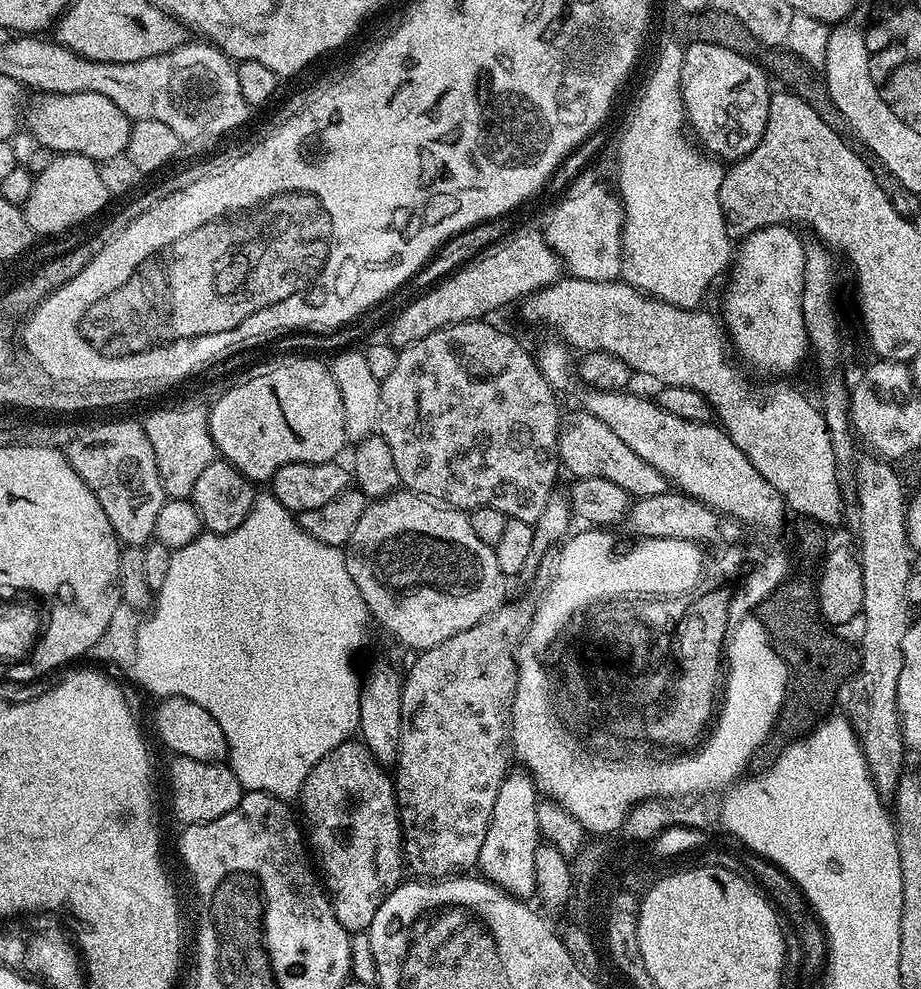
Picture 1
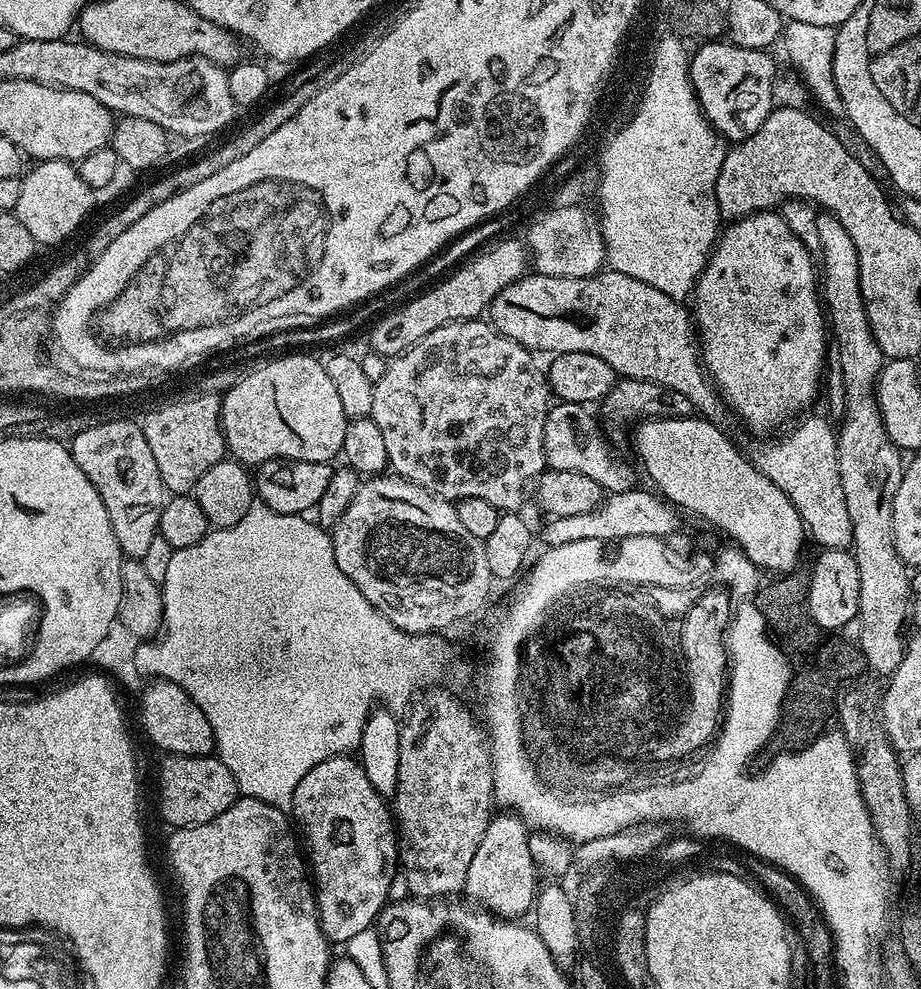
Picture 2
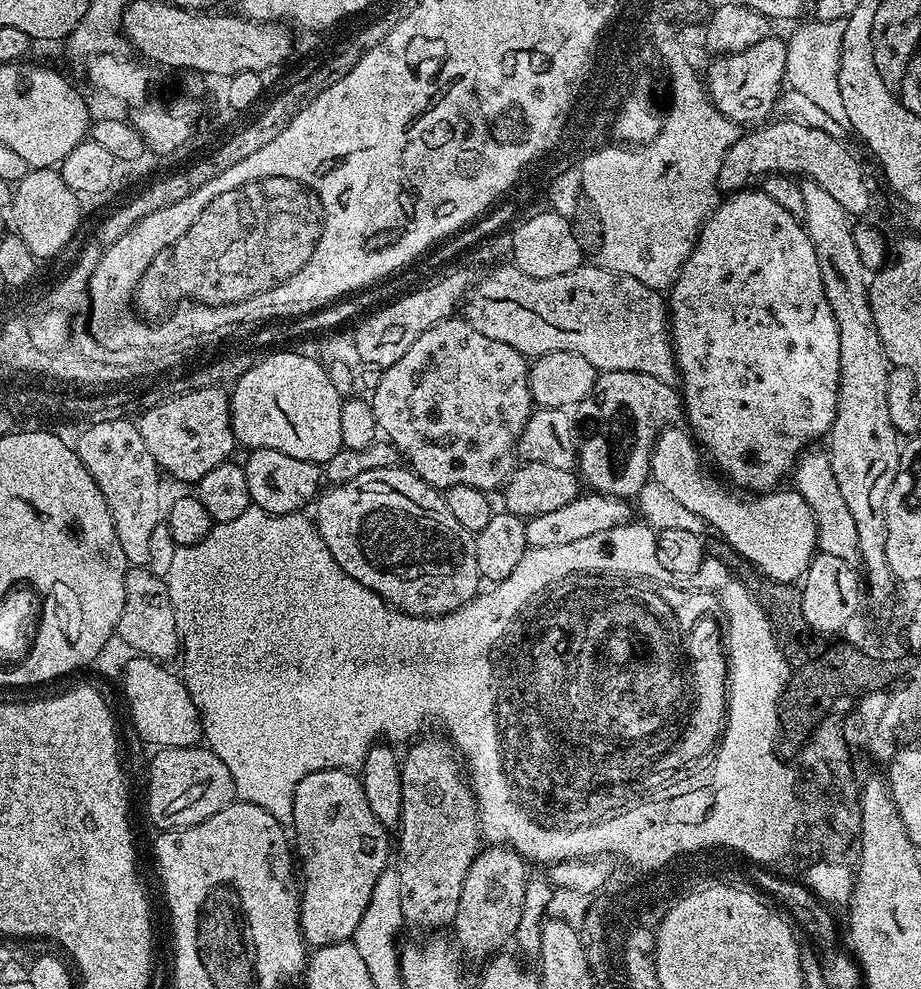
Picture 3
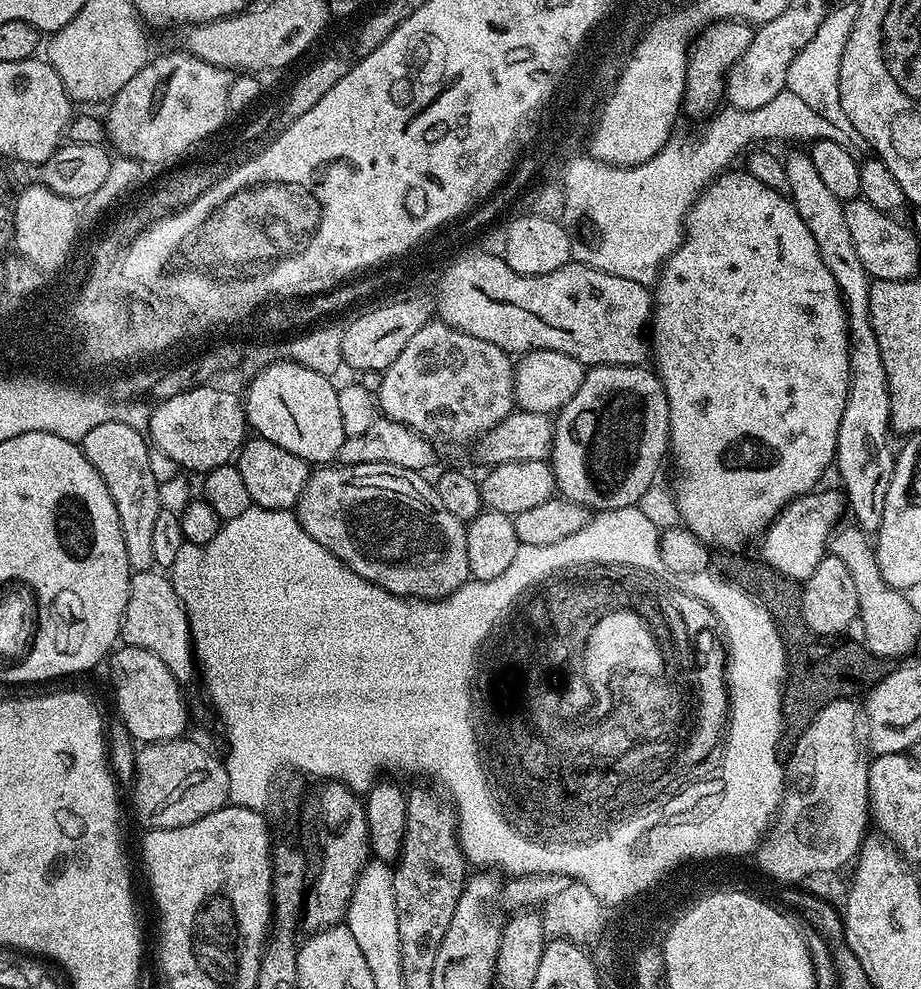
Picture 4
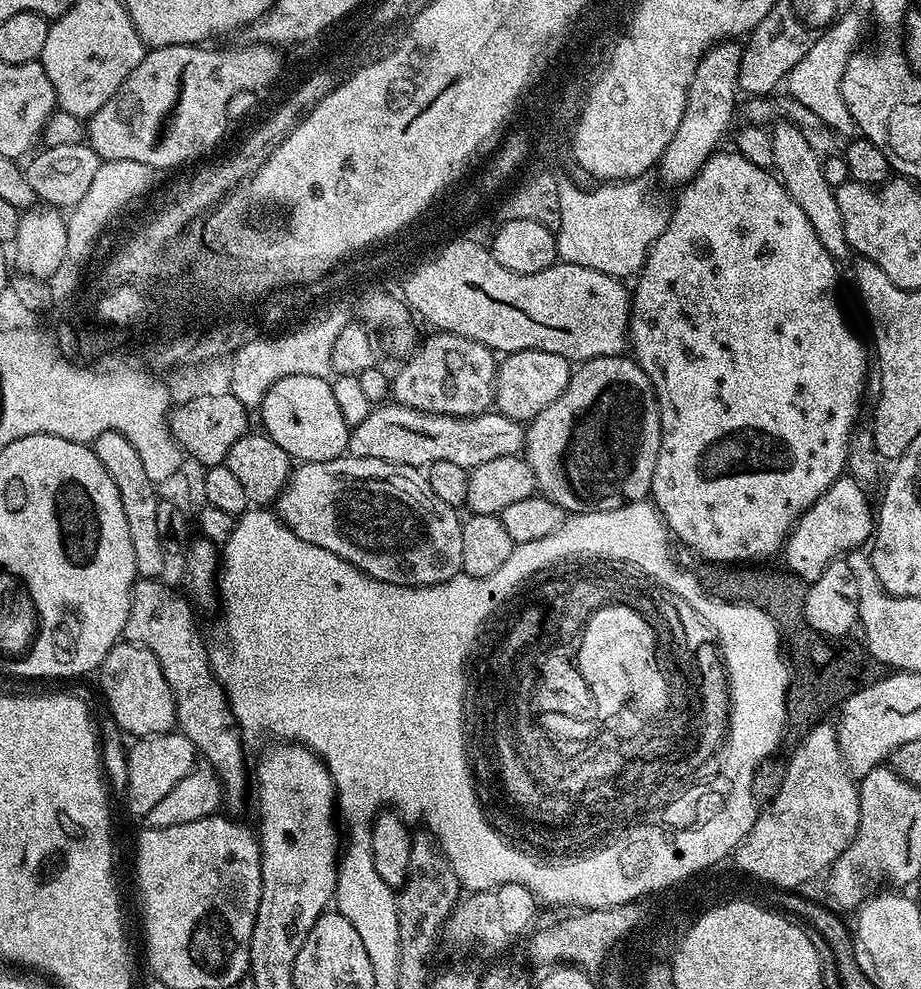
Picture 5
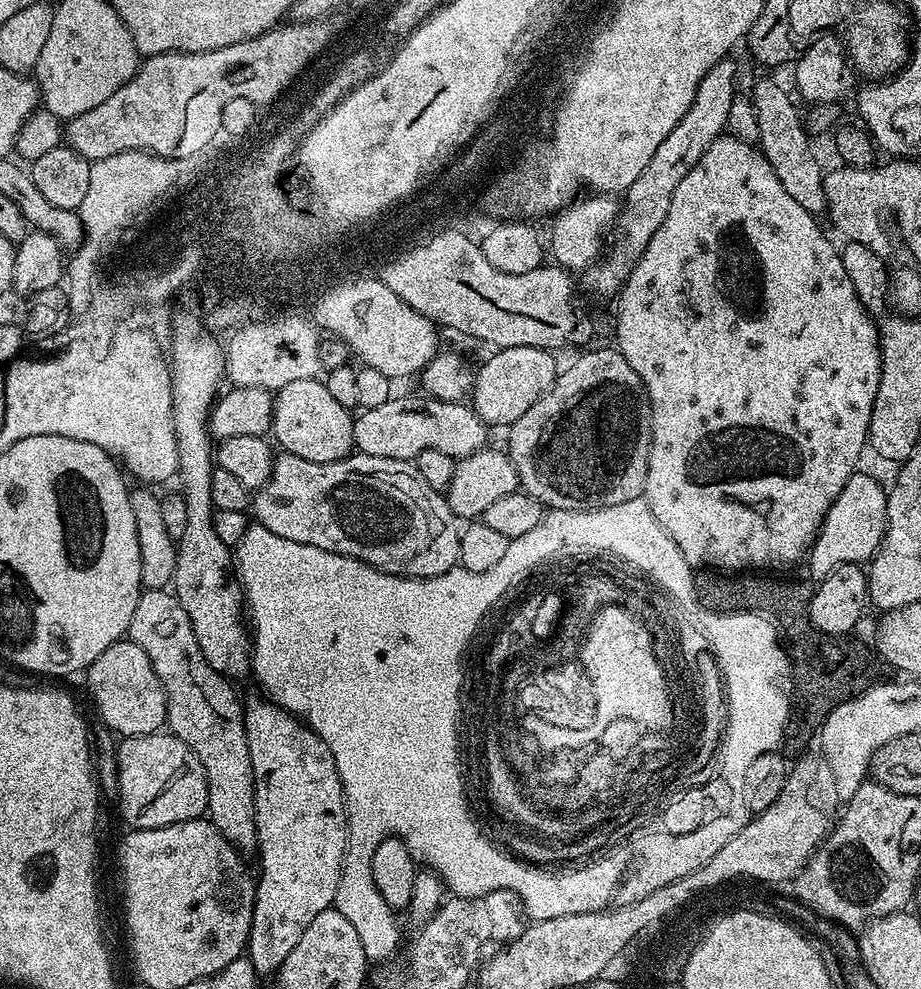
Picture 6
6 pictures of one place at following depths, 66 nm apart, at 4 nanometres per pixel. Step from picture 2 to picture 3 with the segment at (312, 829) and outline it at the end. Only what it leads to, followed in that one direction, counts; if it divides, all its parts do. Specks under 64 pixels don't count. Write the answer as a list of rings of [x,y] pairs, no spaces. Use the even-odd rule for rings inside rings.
[[[347,768],[306,774],[292,792],[290,828],[298,849],[299,867],[300,864],[304,867],[300,933],[304,935],[305,945],[315,950],[352,940],[375,884],[385,875],[384,867],[390,864],[389,833],[370,811],[359,775]]]

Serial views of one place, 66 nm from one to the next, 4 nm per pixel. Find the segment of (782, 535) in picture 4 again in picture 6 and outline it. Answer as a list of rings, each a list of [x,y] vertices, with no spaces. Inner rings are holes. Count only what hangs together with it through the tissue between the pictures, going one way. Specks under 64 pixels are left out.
[[[863,470],[853,472],[852,477],[842,486],[842,494],[834,498],[830,510],[820,524],[820,531],[806,557],[807,571],[815,574],[820,568],[820,556],[829,560],[829,565],[859,564],[871,561],[884,537],[888,525],[888,493],[885,485],[880,485]]]

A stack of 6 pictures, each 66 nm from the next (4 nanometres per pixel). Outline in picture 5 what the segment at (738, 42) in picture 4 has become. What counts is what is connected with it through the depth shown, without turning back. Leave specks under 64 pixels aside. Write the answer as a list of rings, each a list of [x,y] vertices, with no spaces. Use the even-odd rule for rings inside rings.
[[[735,39],[725,40],[713,44],[712,49],[698,62],[698,70],[694,70],[694,78],[690,78],[682,122],[678,122],[678,130],[674,130],[670,146],[666,146],[666,150],[660,155],[658,173],[666,183],[676,184],[675,186],[687,184],[721,147],[720,139],[727,134],[728,127],[732,124],[732,115],[738,112],[736,96],[738,97],[740,87],[743,53],[743,47]]]

